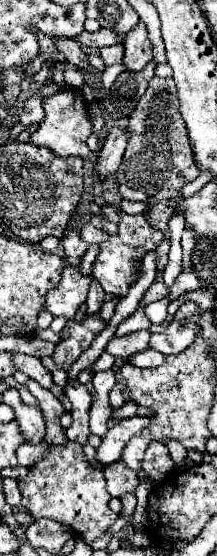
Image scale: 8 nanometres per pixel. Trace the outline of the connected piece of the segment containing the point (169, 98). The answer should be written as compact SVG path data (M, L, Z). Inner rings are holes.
M153 77L149 81L147 91L129 115L127 131L129 143L121 165L115 171L115 181L119 185L143 189L151 197L159 189L181 189L185 183L197 179L199 171L189 149L189 135L179 113L179 97L171 77Z

